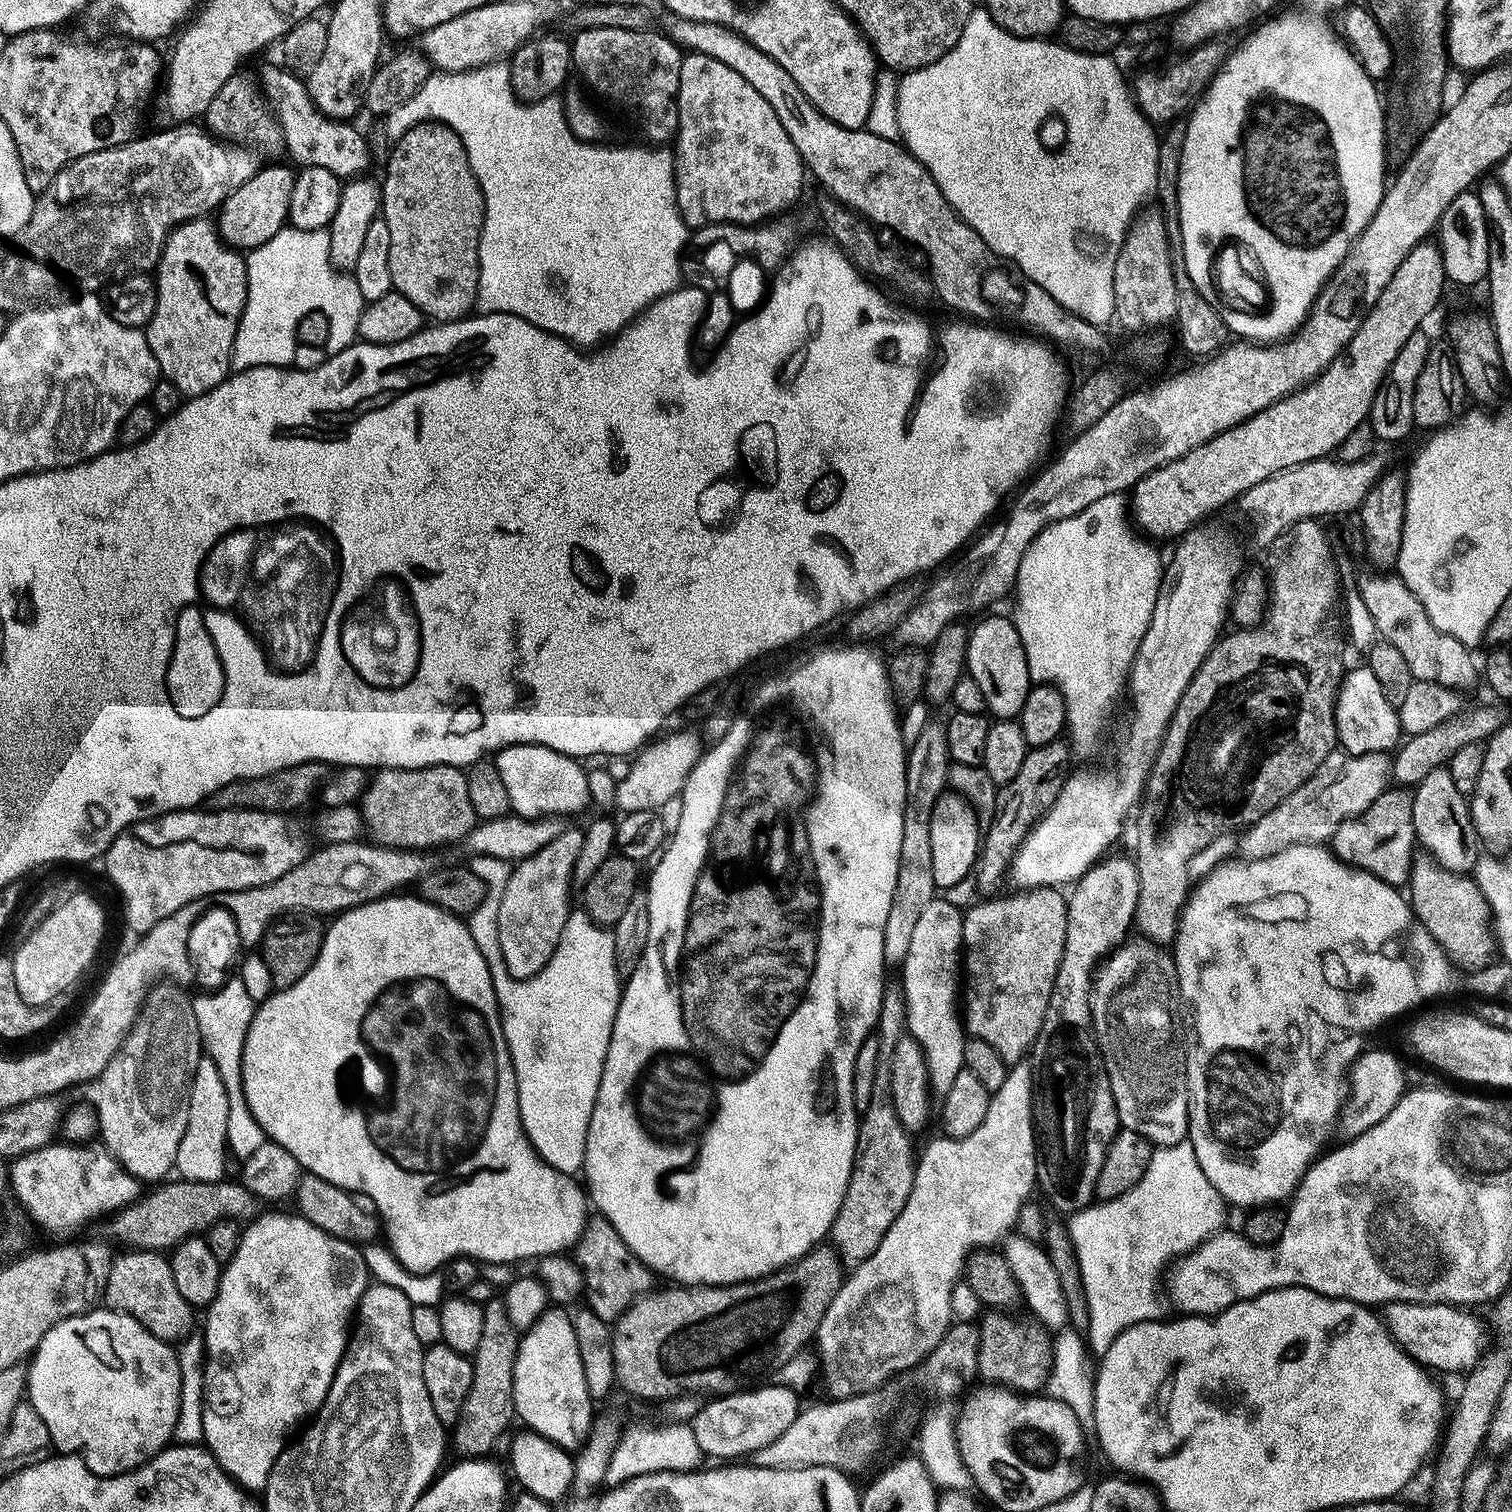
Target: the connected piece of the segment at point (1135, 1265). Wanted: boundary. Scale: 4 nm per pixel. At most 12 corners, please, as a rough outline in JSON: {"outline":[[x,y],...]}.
{"outline":[[1192,1144],[1069,1217],[1104,1355],[1161,1315],[1166,1262],[1221,1231]]}

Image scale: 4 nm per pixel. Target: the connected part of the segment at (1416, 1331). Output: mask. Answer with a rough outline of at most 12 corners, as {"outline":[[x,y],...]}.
{"outline":[[1389,1301],[1382,1319],[1418,1364],[1467,1372],[1486,1346],[1451,1304]]}

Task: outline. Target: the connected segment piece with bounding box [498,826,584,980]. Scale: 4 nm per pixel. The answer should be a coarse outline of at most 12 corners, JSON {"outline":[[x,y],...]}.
{"outline":[[579,827],[512,869],[498,942],[515,980],[554,947],[552,896],[570,892]]}

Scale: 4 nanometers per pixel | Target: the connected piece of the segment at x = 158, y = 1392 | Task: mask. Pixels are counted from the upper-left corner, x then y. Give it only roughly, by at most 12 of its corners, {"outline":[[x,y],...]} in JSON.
{"outline":[[119,1310],[59,1320],[26,1384],[99,1476],[169,1447],[180,1358]]}

